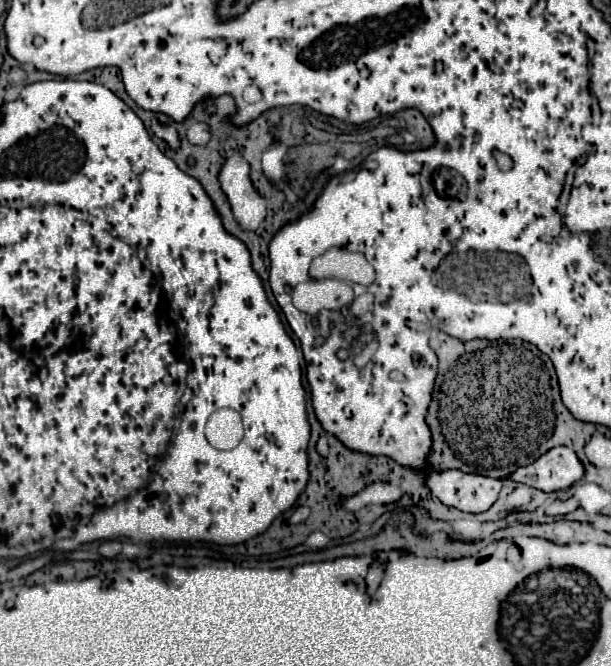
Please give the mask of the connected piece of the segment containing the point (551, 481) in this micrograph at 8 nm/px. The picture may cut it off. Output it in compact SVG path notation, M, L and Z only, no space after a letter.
M553 448L551 452L543 454L535 464L519 468L513 474L513 480L523 482L541 492L557 492L567 490L575 482L581 482L583 474L583 462L573 450Z

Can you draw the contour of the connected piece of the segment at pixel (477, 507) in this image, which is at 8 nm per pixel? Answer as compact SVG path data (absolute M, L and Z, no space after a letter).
M455 470L439 472L439 476L431 476L427 484L431 488L431 494L435 494L443 504L473 514L487 512L487 508L491 508L497 500L503 486L501 480Z

